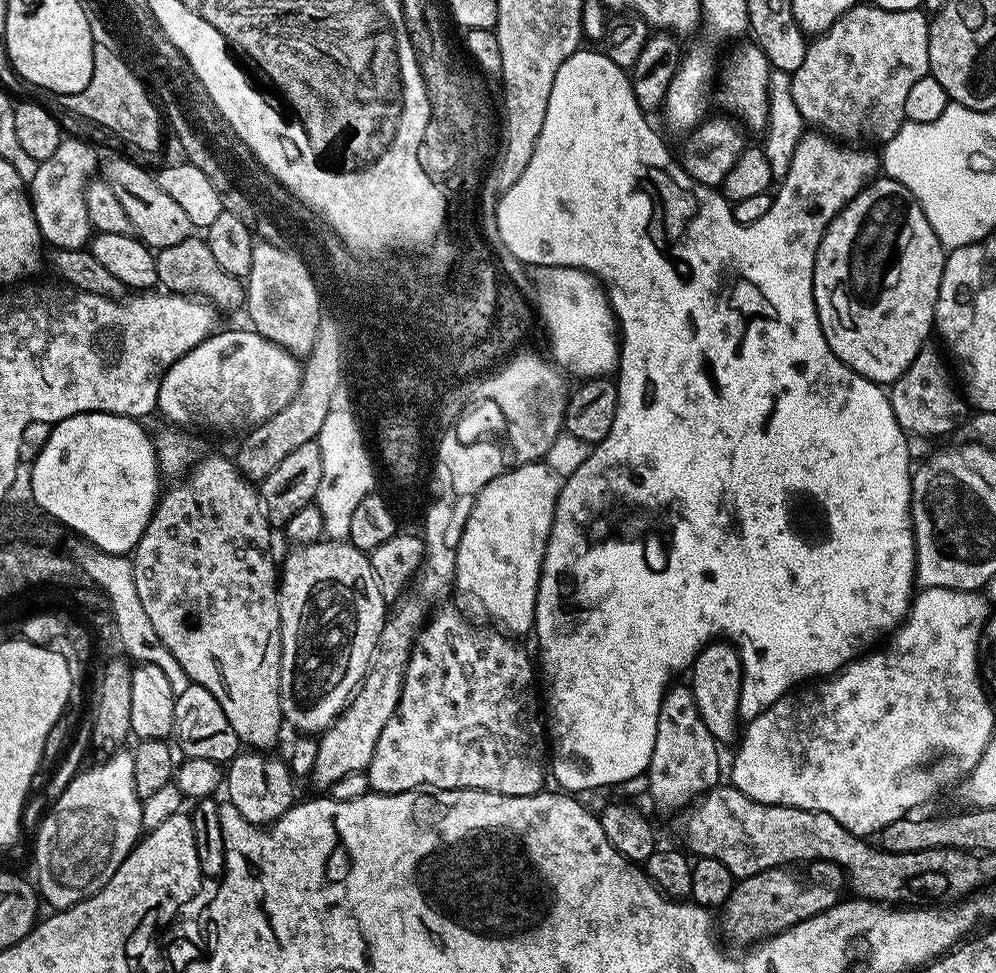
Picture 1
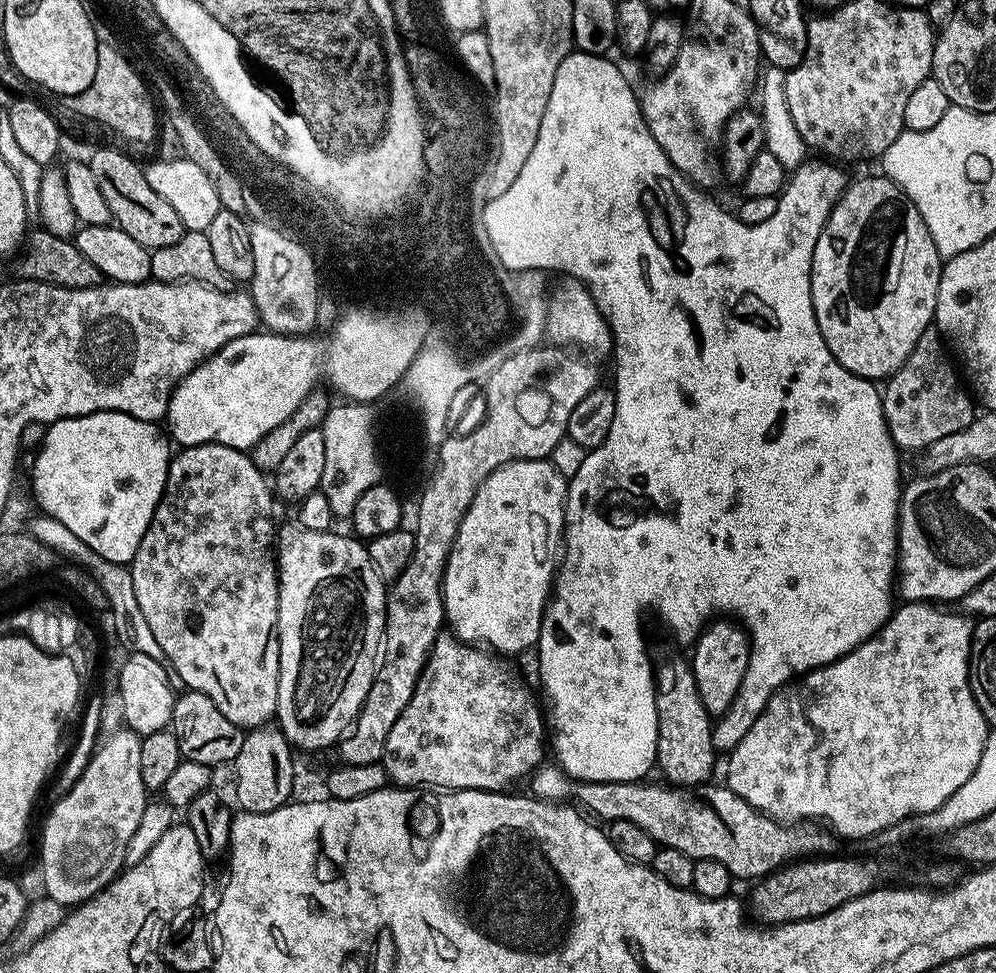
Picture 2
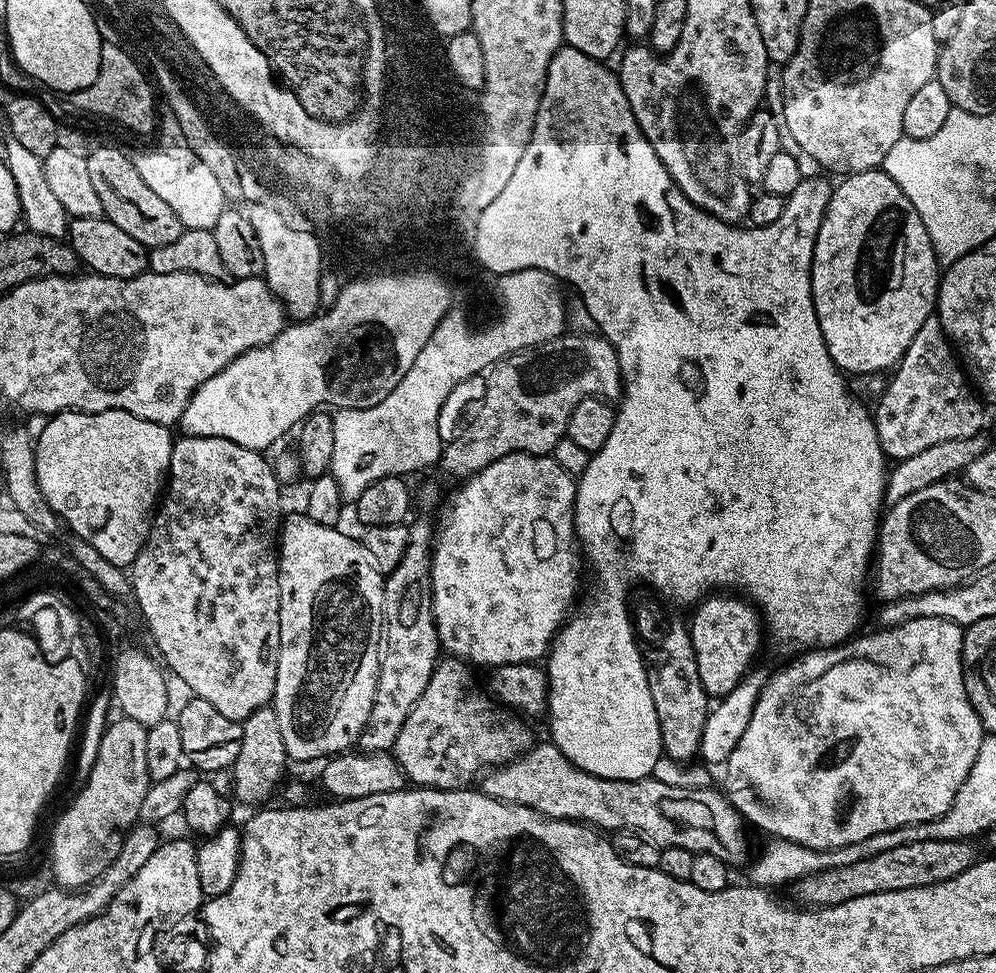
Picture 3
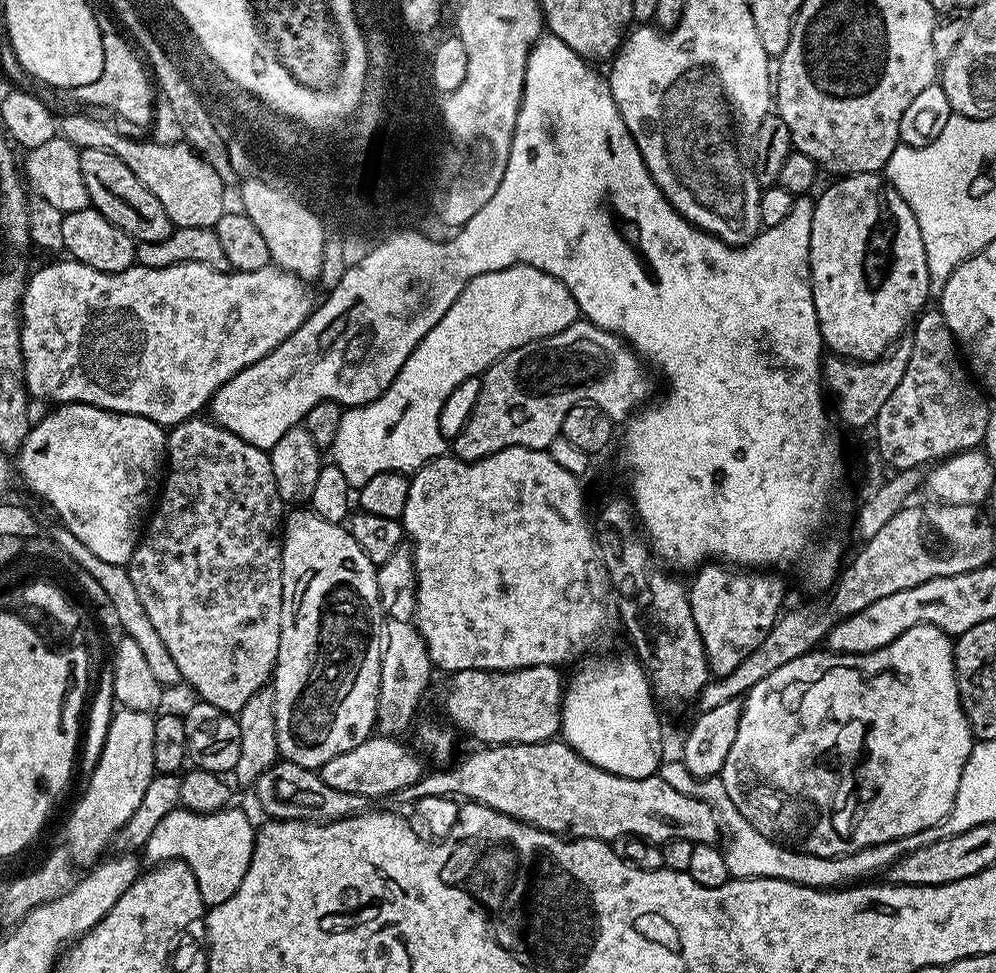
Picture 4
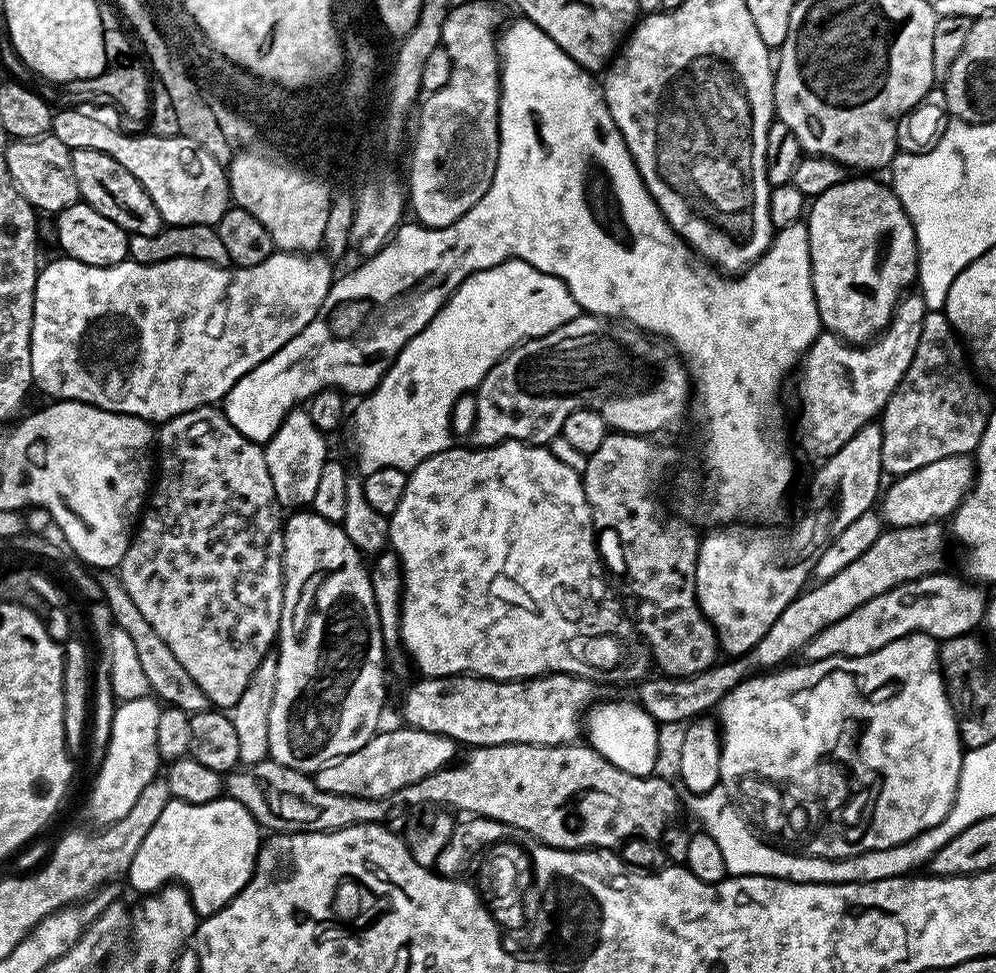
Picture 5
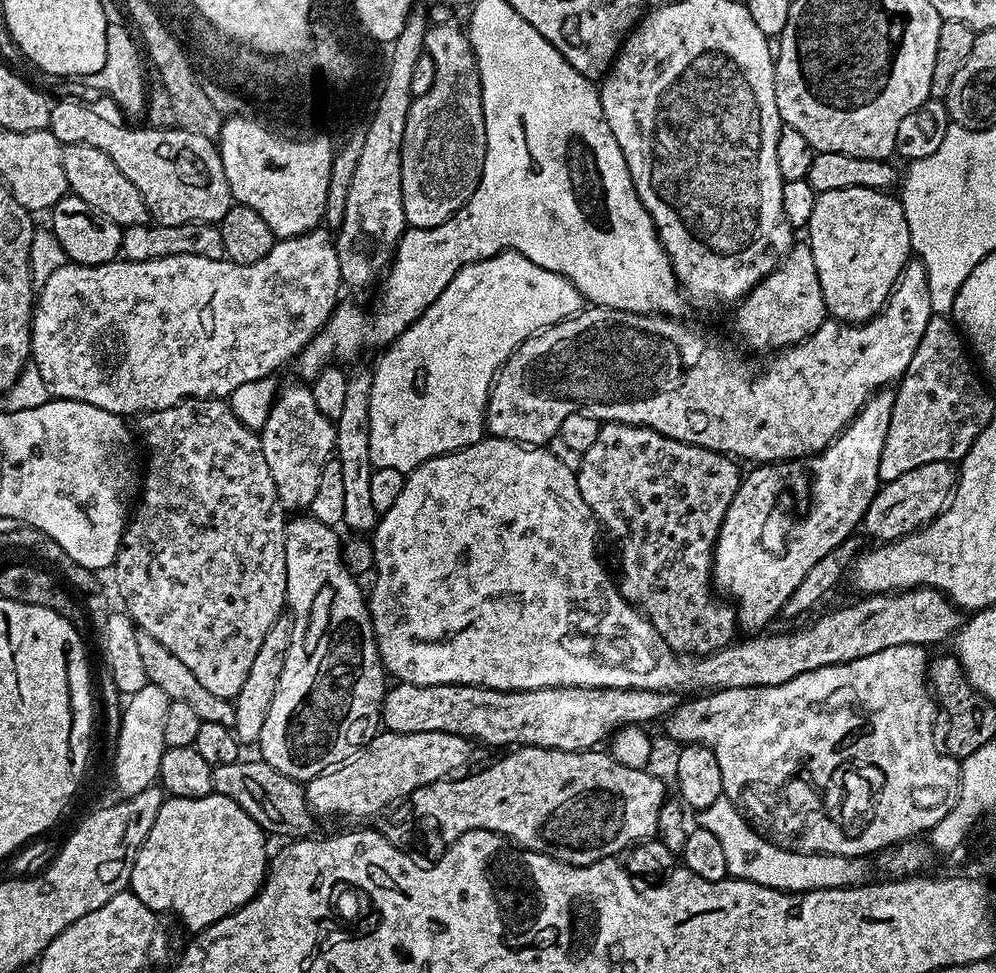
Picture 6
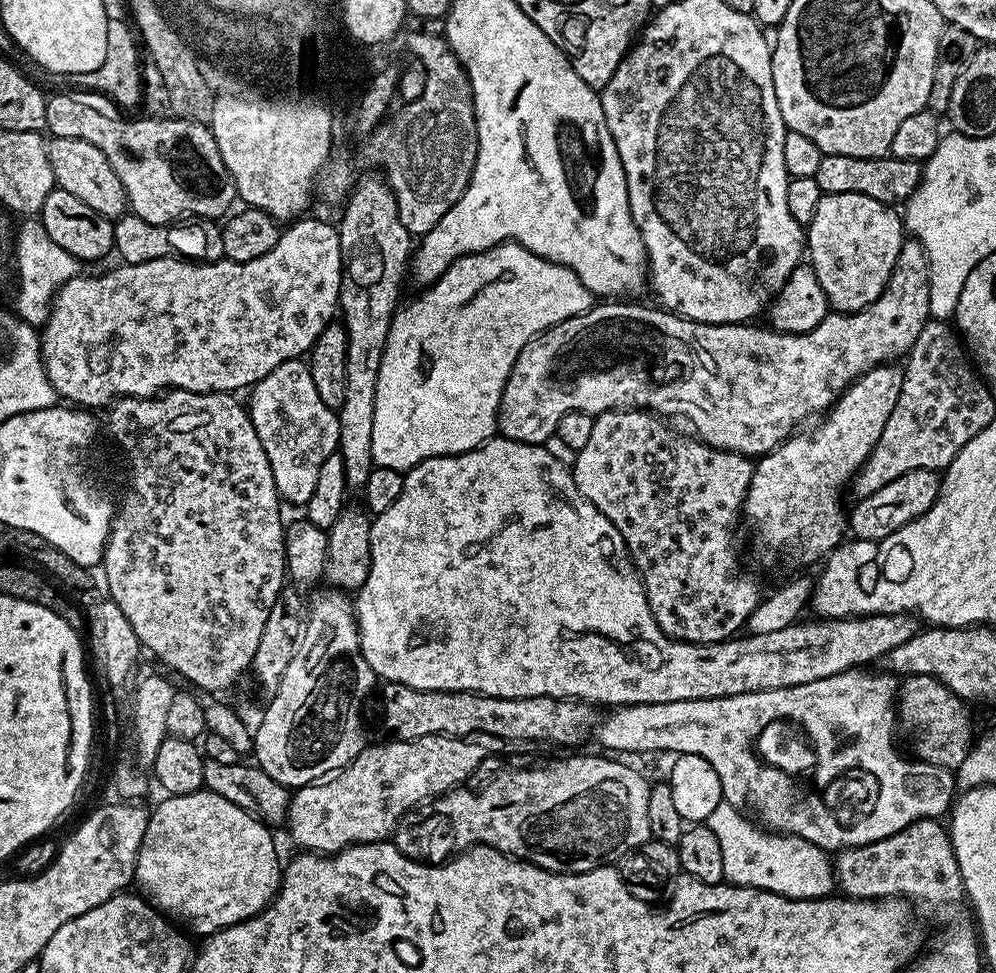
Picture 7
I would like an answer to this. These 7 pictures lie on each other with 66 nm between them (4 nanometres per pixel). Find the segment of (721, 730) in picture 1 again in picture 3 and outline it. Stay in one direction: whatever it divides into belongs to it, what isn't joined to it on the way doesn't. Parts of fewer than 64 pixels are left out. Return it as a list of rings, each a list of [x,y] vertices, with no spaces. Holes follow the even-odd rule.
[[[709,594],[695,605],[693,612],[696,613],[692,620],[690,616],[690,631],[694,642],[694,658],[698,658],[698,678],[702,678],[702,686],[709,698],[729,696],[753,667],[752,659],[760,648],[760,632],[762,636],[761,613],[755,604],[736,594]]]

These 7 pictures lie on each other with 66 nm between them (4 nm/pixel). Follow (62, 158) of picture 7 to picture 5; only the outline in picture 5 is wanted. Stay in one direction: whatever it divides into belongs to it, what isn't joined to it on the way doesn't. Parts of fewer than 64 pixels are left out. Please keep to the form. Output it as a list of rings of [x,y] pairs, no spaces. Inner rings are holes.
[[[89,148],[71,149],[74,168],[74,182],[77,183],[80,191],[79,199],[89,204],[98,214],[110,218],[129,236],[138,234],[158,234],[160,229],[165,227],[164,219],[158,214],[158,206],[146,194],[142,182],[126,170],[126,166],[118,166],[110,154],[102,154],[102,150],[90,150]]]

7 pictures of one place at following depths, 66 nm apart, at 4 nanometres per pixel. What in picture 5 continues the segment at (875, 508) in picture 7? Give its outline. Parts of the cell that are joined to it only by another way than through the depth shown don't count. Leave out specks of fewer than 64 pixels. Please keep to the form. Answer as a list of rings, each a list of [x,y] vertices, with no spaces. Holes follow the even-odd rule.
[[[971,455],[938,458],[938,462],[930,462],[930,466],[922,466],[910,474],[895,477],[891,481],[893,484],[883,489],[878,504],[881,521],[888,528],[909,528],[947,521],[955,513],[956,507],[968,497],[975,481],[976,466]]]

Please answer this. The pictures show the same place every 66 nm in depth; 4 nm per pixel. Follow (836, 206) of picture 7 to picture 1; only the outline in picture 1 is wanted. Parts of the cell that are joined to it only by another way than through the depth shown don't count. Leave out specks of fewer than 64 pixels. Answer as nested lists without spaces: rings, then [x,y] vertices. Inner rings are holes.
[[[876,178],[865,184],[861,192],[846,204],[844,209],[828,224],[828,229],[824,232],[822,242],[816,251],[812,289],[814,290],[814,302],[818,310],[818,318],[822,326],[822,334],[826,338],[830,350],[834,350],[834,354],[843,364],[850,366],[860,376],[865,376],[866,379],[872,380],[878,385],[890,386],[898,378],[902,378],[902,374],[906,374],[910,362],[914,362],[914,358],[918,358],[920,351],[929,343],[928,335],[933,335],[936,322],[936,303],[940,297],[945,263],[946,249],[944,243],[938,238],[938,234],[934,234],[934,226],[930,226],[922,206],[909,194],[906,186],[902,186],[897,180],[887,178]]]

